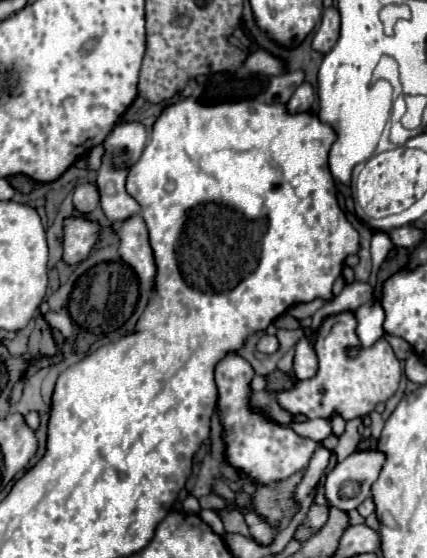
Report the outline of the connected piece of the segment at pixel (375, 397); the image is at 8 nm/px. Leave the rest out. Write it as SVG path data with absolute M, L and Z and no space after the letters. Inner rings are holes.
M341 312L329 316L323 322L323 336L317 336L313 342L313 350L317 352L317 374L311 380L295 378L293 370L289 378L293 380L291 390L277 390L275 400L277 404L291 412L293 416L305 416L307 420L313 418L331 418L339 414L343 420L363 418L369 414L375 404L389 400L399 386L401 380L401 366L393 348L387 340L379 340L373 348L361 348L359 338L355 334L355 316L353 312ZM357 348L357 356L349 356L349 350Z

